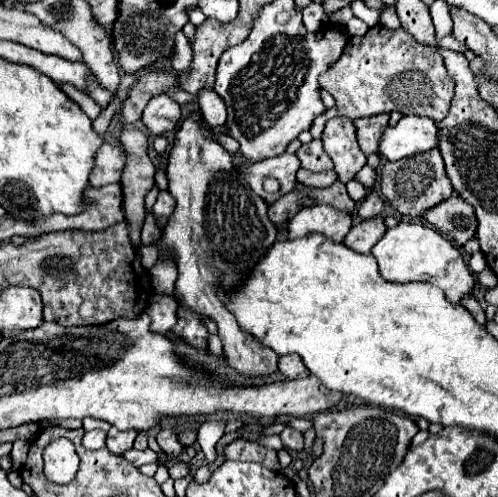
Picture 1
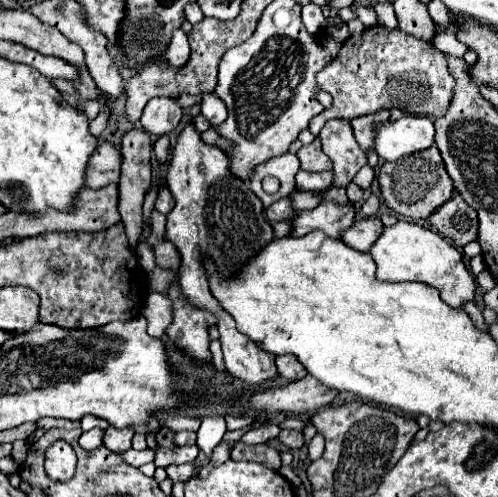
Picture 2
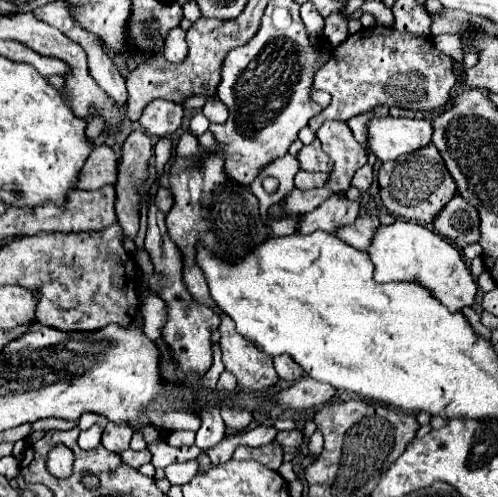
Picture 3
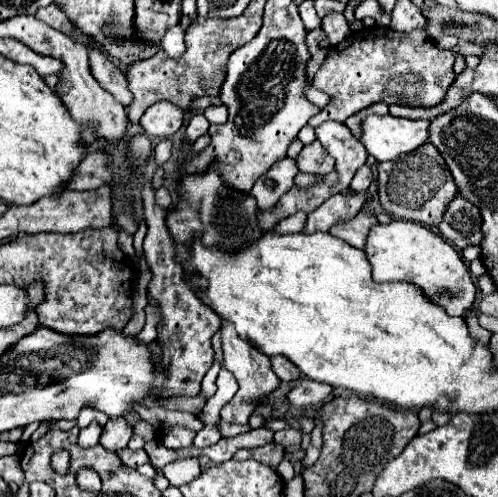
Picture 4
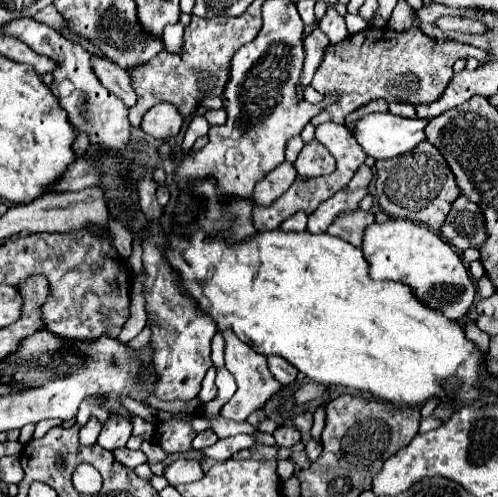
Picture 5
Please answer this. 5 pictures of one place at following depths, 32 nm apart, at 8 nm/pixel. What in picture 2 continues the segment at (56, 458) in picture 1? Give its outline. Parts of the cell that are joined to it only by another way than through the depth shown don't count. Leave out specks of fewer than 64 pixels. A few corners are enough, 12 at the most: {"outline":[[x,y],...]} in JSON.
{"outline":[[68,442],[46,450],[48,476],[70,480],[76,472],[76,452]]}

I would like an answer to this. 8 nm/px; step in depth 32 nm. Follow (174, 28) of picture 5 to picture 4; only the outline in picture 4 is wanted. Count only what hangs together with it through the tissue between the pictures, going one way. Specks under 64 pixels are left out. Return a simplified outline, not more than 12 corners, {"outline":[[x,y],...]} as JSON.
{"outline":[[182,26],[168,28],[162,48],[168,58],[184,56]]}

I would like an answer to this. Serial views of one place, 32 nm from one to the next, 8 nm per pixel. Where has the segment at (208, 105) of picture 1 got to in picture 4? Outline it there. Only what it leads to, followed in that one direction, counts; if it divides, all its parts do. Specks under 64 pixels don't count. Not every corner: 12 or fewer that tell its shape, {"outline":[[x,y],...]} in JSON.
{"outline":[[224,104],[208,106],[204,116],[210,124],[224,124],[228,110]]}

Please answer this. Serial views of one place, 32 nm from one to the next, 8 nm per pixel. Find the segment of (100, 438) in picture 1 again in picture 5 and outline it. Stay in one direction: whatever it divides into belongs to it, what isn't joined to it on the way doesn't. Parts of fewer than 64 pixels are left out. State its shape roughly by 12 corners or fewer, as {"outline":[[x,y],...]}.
{"outline":[[92,418],[80,428],[80,444],[94,446],[102,424]]}

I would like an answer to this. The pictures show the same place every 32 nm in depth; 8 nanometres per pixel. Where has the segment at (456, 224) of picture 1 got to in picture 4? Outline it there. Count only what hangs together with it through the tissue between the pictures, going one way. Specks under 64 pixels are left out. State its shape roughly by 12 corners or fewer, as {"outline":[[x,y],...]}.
{"outline":[[458,194],[438,224],[458,250],[482,240],[478,208]]}

